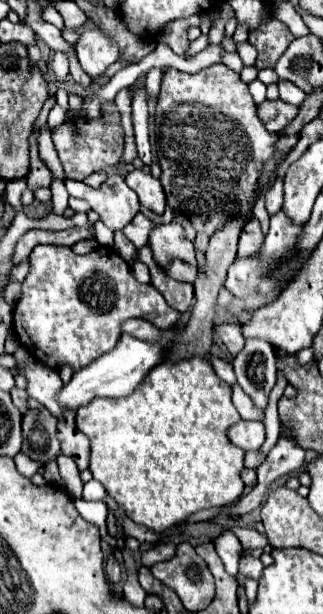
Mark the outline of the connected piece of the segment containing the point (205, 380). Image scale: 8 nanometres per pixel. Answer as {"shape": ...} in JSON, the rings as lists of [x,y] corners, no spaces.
{"shape":[[[194,356],[194,358],[182,360],[178,364],[162,362],[156,368],[152,368],[148,372],[148,376],[144,376],[144,380],[136,386],[136,390],[130,396],[124,396],[124,398],[96,398],[90,404],[86,404],[86,406],[76,410],[76,426],[78,426],[78,430],[90,438],[90,446],[92,446],[90,472],[92,472],[94,480],[104,484],[108,496],[112,496],[118,504],[124,506],[126,516],[130,520],[134,520],[136,524],[144,524],[152,532],[164,532],[170,526],[176,526],[176,524],[184,522],[192,512],[198,512],[202,508],[212,508],[212,506],[228,506],[228,504],[232,504],[234,500],[238,500],[242,496],[244,482],[240,480],[240,472],[244,470],[244,450],[232,446],[230,440],[228,440],[228,434],[226,434],[228,428],[232,424],[236,424],[238,420],[240,420],[240,414],[232,404],[232,388],[216,376],[210,360],[204,358],[204,356],[200,356],[200,358]]]}

